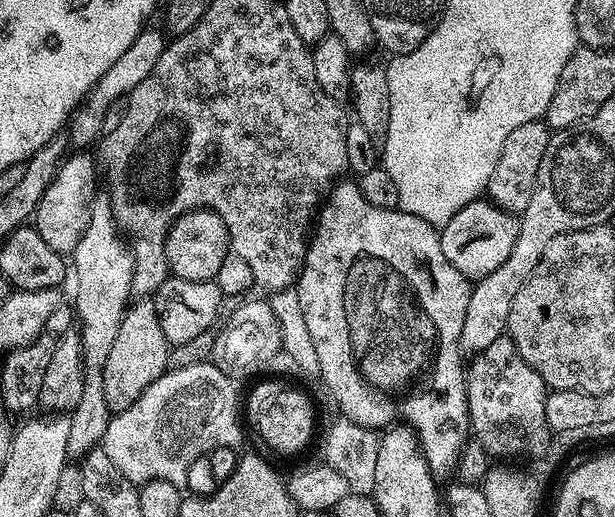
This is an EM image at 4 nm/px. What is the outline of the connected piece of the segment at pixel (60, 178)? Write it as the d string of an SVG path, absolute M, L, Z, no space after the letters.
M77 150L72 154L74 156L66 155L60 161L51 186L47 186L35 213L37 233L41 235L43 242L47 242L47 246L51 246L51 250L62 254L71 254L79 238L83 238L89 225L91 205L95 200L93 191L96 188L98 191L99 188L99 174L94 157L85 150Z

